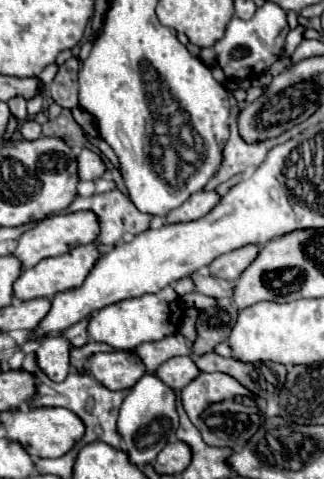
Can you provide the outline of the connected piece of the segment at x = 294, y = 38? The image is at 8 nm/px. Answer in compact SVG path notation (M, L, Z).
M297 27L295 31L291 31L287 35L287 41L285 41L285 55L291 55L295 51L295 47L303 41L303 27Z

